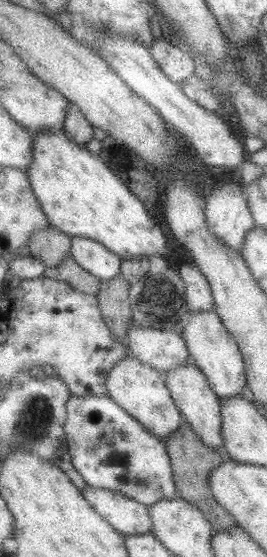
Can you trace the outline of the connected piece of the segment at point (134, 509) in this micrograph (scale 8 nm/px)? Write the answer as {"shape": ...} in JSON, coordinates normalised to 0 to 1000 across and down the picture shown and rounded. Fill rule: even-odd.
{"shape":[[[348,871],[315,878],[315,887],[371,921],[476,964],[573,955],[581,937],[562,907],[502,898],[457,882],[363,876]]]}

